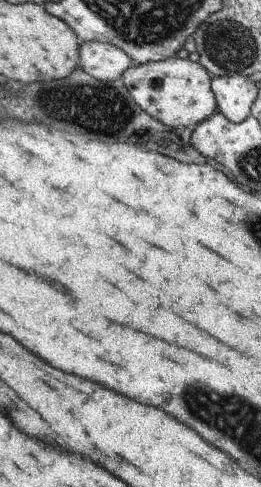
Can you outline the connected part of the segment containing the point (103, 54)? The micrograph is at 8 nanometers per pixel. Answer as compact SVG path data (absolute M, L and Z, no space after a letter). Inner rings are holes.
M100 41L86 42L81 47L82 68L101 81L115 81L130 69L132 59L116 45L102 44Z

